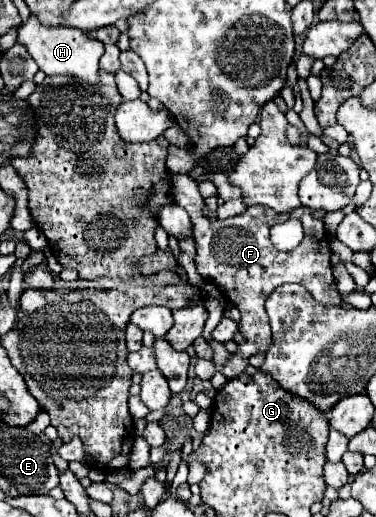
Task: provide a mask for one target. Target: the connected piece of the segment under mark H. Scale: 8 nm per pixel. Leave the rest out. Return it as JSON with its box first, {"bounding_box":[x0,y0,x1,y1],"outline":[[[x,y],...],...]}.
{"bounding_box":[18,18,104,84],"outline":[[[30,18],[26,24],[18,28],[18,42],[24,44],[30,52],[30,56],[36,60],[38,68],[46,72],[48,76],[64,74],[76,80],[84,80],[88,84],[98,84],[98,58],[104,52],[104,44],[88,38],[84,32],[78,32],[74,28],[48,28],[38,24],[38,20]]]}

